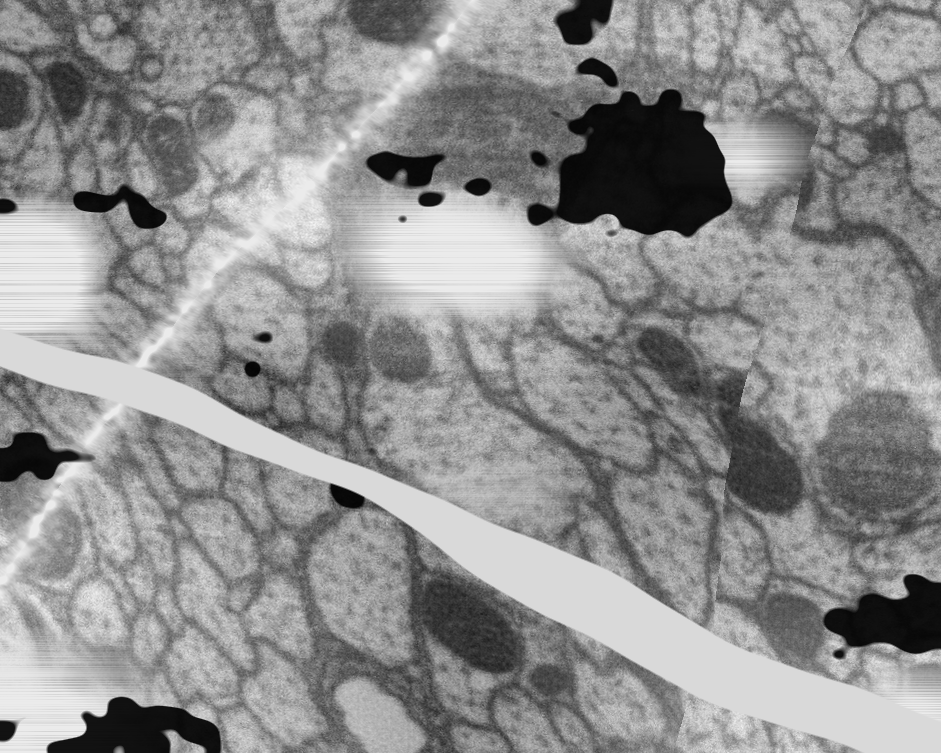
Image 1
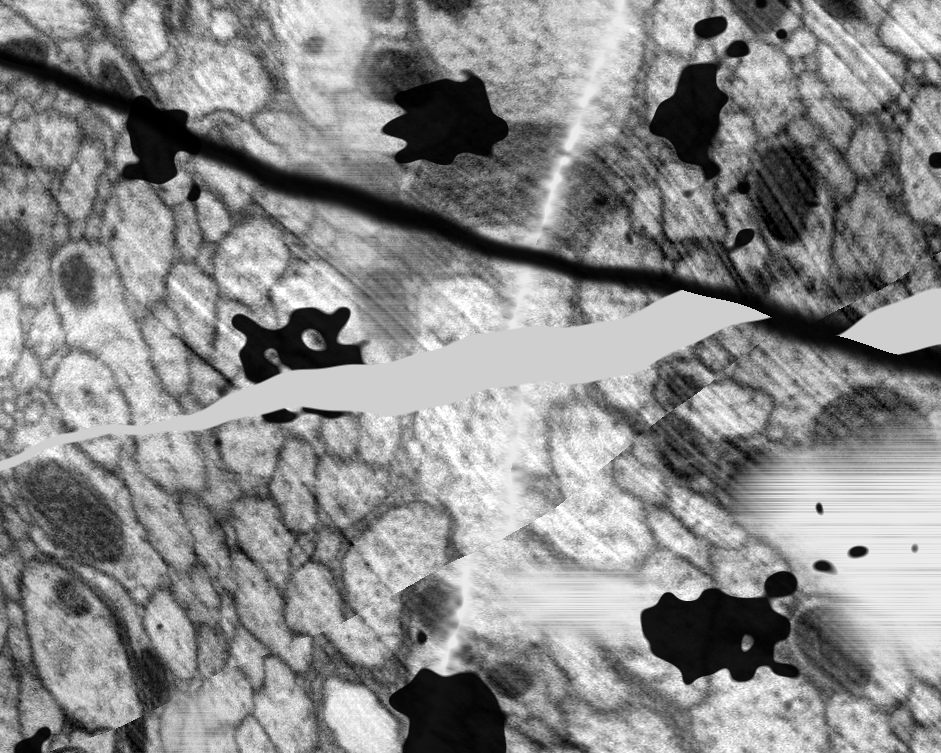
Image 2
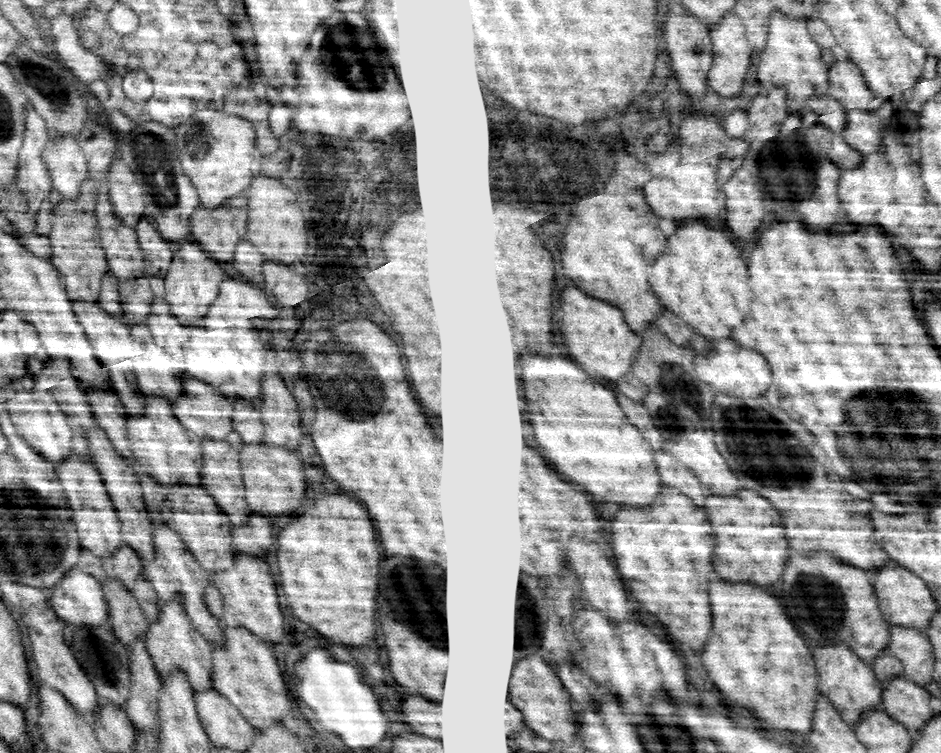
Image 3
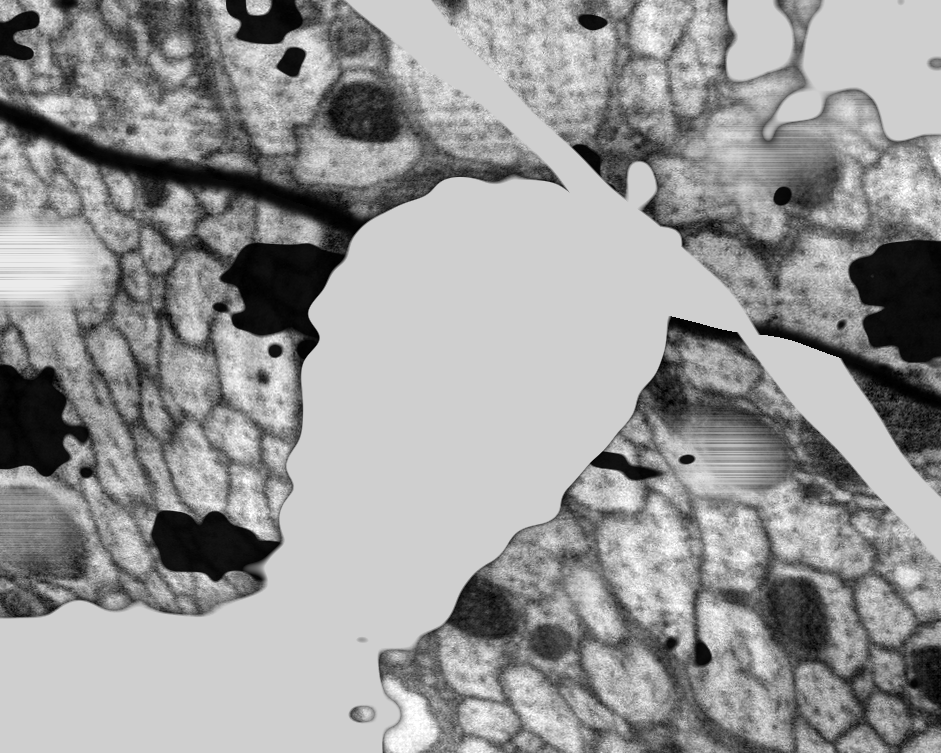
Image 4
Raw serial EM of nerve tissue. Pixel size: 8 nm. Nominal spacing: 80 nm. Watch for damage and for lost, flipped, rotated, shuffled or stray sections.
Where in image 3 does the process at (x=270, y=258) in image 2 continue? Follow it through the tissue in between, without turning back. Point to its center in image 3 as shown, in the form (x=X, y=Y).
(x=191, y=284)

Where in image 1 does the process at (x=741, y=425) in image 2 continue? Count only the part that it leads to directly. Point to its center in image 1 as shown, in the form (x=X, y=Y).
(x=723, y=340)

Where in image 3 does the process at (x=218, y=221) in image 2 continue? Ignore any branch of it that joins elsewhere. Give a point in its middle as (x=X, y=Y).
(x=157, y=260)

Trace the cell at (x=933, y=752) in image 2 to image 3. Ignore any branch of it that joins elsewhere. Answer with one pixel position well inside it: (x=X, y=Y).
(x=907, y=703)

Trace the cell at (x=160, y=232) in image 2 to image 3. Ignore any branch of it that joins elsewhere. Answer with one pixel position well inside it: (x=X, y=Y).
(x=76, y=250)

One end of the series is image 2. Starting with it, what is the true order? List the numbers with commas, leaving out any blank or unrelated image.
2, 4, 1, 3

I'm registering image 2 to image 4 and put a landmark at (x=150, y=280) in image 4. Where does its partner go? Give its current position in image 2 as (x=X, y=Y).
(x=199, y=240)

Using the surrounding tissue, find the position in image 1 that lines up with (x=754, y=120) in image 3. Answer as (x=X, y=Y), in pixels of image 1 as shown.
(x=724, y=95)

